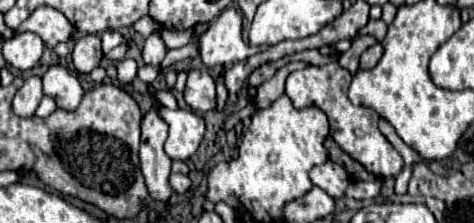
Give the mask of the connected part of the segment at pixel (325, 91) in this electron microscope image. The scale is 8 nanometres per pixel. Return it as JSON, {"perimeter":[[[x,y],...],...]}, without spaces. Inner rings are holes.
{"perimeter":[[[330,62],[324,66],[306,66],[304,70],[296,70],[286,78],[286,94],[290,96],[294,106],[318,106],[330,120],[330,136],[334,138],[334,142],[356,162],[360,162],[368,172],[382,178],[398,176],[398,172],[404,168],[402,156],[378,130],[380,116],[374,110],[354,106],[348,100],[350,82],[352,74],[338,62]]]}

